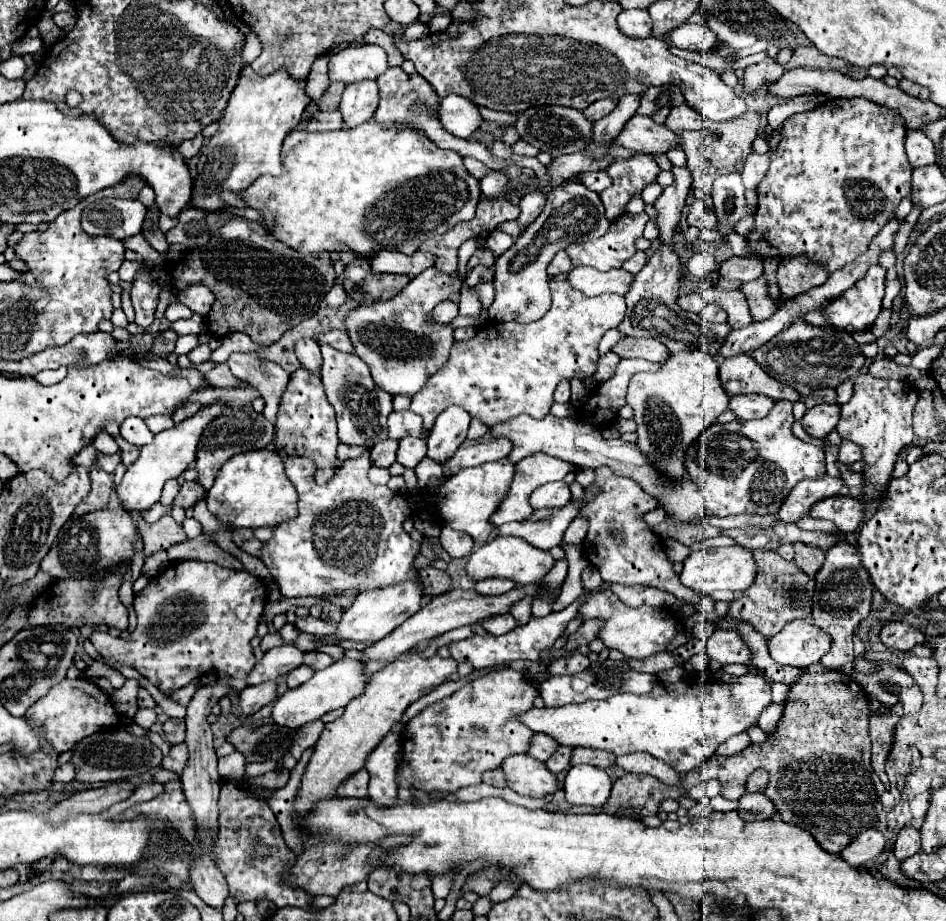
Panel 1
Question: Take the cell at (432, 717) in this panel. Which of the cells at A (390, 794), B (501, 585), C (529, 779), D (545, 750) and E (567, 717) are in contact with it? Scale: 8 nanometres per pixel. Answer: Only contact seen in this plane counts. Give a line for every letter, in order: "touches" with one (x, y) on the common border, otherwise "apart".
A: touches (401, 750)
B: apart
C: touches (509, 755)
D: touches (529, 742)
E: touches (522, 722)

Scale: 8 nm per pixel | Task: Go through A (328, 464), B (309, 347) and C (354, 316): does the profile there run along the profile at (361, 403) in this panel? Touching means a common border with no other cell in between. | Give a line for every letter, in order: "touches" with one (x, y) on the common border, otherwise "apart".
A: touches (331, 406)
B: touches (322, 359)
C: touches (371, 374)

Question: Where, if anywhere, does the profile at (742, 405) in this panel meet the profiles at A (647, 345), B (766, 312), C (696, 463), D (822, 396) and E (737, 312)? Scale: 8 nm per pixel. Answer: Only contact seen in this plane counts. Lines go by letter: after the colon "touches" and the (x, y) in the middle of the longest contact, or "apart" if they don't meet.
A: apart
B: apart
C: touches (757, 418)
D: apart
E: apart

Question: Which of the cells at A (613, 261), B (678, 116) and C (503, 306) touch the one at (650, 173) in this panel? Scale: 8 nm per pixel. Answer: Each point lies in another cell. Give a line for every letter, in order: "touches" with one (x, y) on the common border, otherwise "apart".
A: touches (617, 217)
B: apart
C: touches (604, 208)

